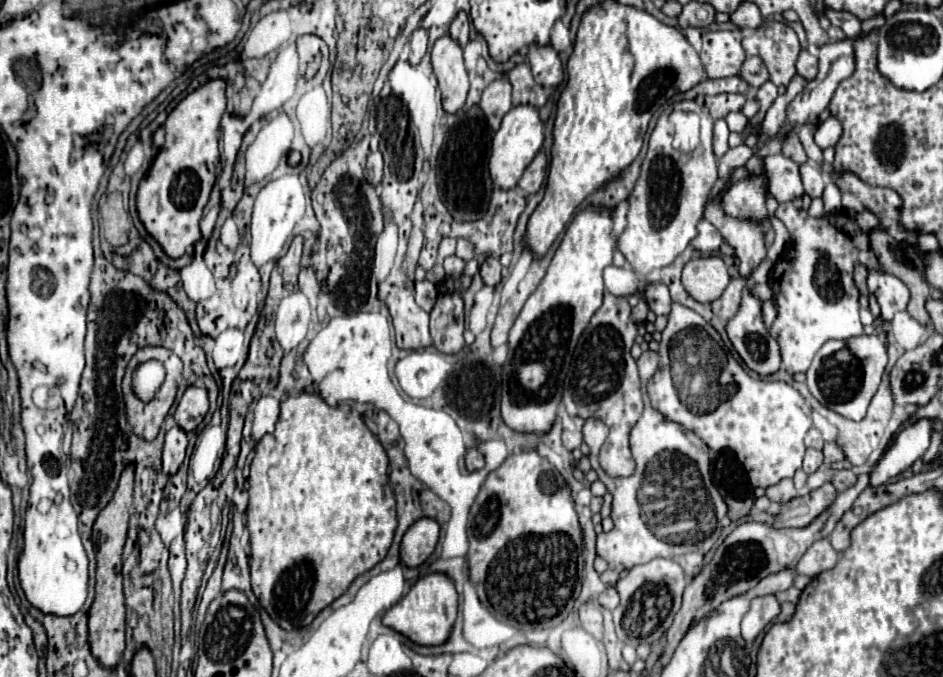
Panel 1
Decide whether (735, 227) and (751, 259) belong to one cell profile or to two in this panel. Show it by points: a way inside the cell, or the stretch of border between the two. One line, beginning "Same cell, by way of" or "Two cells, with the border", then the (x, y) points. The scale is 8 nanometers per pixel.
Same cell, by way of (745, 242)

